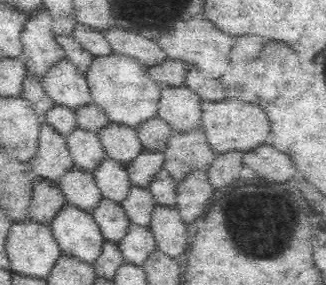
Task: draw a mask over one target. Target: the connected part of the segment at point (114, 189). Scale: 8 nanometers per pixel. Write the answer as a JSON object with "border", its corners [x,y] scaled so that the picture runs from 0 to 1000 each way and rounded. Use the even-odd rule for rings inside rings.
{"border":[[[316,554],[282,611],[316,695],[368,709],[396,681],[405,642],[371,568]]]}

